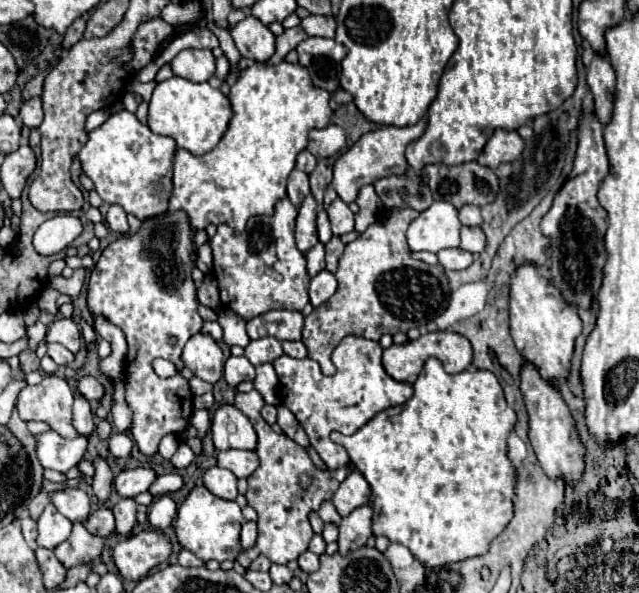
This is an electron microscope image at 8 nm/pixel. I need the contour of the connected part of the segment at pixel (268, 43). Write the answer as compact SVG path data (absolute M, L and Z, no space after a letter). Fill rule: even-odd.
M246 17L230 31L238 51L242 57L248 57L252 61L266 61L274 53L274 41L276 37L272 31L262 25L256 17Z

